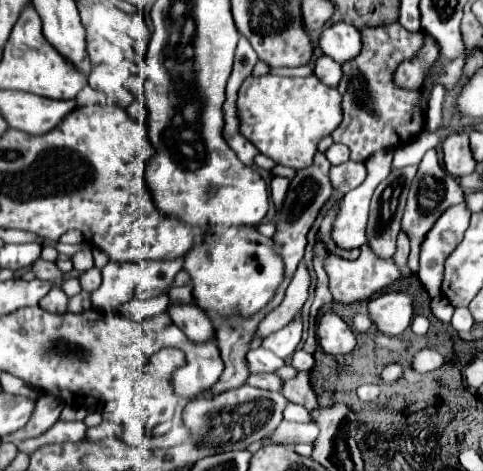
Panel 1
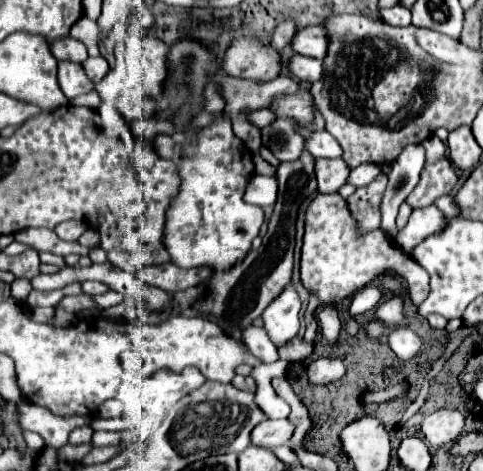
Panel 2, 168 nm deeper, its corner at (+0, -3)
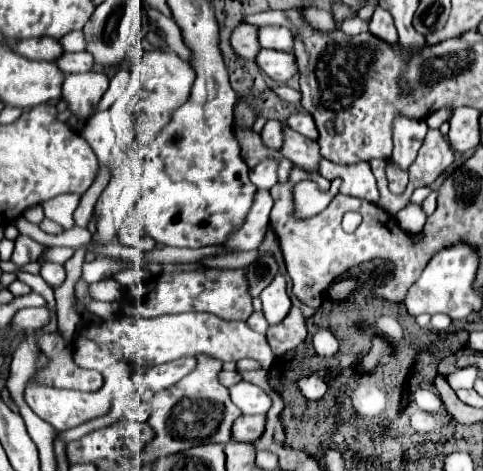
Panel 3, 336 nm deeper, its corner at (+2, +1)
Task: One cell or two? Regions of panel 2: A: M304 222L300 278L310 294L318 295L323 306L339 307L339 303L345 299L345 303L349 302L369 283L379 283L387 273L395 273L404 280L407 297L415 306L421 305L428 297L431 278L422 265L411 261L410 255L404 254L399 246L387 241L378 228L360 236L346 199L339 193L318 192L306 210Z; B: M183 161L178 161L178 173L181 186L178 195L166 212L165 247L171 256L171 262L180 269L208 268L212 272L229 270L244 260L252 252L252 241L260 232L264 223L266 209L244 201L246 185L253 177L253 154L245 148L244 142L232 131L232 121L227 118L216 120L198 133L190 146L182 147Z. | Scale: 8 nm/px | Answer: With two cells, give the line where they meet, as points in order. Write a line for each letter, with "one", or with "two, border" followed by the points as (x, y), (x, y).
A: one
B: one

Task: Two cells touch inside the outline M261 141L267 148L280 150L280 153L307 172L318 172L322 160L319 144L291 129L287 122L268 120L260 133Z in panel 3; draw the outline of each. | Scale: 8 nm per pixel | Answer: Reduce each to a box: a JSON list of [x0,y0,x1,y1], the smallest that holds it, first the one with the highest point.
[[260,120,283,150],[280,122,322,172]]

